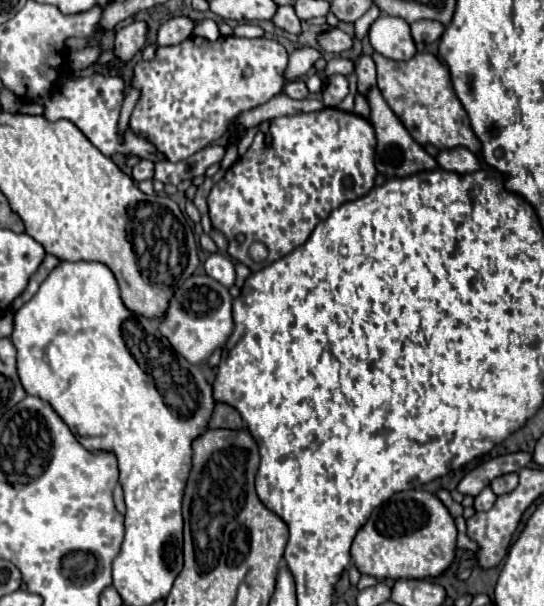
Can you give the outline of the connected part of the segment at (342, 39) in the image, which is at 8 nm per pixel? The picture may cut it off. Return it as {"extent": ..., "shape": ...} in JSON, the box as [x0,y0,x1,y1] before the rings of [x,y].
{"extent":[317,28,353,52],"shape":[[[333,28],[333,30],[323,30],[317,34],[317,42],[321,46],[323,52],[343,52],[343,50],[349,50],[351,44],[353,44],[353,38],[349,34],[345,34],[343,30],[339,28]]]}

